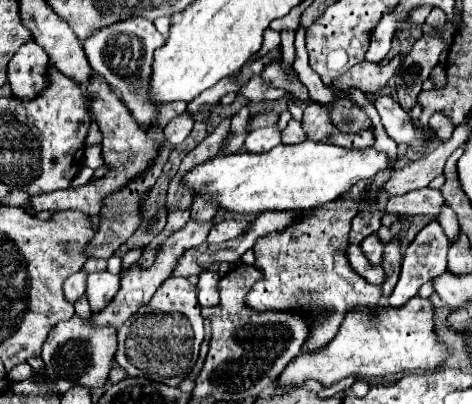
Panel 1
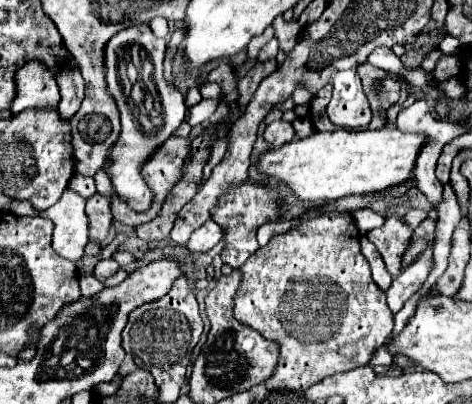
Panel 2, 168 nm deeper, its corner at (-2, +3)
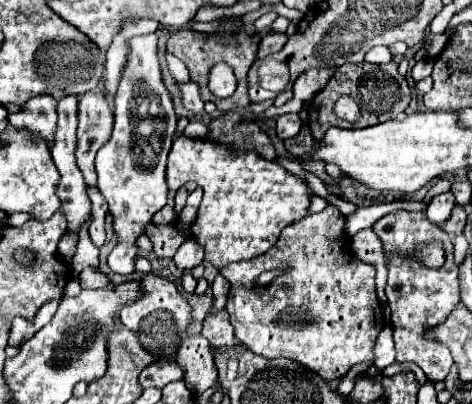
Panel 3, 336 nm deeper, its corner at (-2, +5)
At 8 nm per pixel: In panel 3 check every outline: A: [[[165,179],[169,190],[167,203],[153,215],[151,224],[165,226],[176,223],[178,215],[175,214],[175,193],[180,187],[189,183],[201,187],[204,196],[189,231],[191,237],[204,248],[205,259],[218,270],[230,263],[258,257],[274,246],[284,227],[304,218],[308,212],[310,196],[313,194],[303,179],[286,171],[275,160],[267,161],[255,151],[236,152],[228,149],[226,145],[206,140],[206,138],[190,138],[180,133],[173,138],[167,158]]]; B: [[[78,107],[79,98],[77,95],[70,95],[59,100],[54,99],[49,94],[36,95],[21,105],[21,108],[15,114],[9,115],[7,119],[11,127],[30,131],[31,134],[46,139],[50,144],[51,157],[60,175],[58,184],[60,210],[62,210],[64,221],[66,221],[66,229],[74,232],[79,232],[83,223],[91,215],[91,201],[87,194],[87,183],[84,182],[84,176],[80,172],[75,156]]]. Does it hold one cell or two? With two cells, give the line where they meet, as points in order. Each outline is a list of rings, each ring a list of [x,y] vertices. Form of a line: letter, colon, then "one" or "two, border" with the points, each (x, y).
A: one
B: two, border (58, 100), (56, 106), (56, 126), (50, 144)

